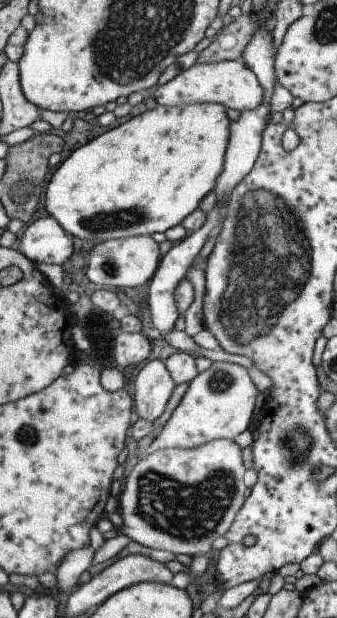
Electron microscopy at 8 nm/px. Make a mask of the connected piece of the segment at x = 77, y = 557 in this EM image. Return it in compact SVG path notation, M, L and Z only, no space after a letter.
M89 544L81 549L73 549L55 566L56 584L60 592L69 591L77 583L80 574L90 566L93 553Z

